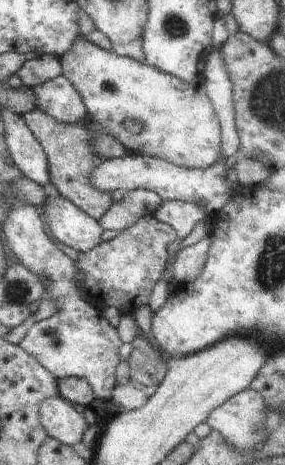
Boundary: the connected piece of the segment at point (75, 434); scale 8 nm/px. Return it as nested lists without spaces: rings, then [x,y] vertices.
[[[62,396],[43,400],[39,404],[39,415],[48,436],[71,447],[82,440],[88,427],[83,415]]]

